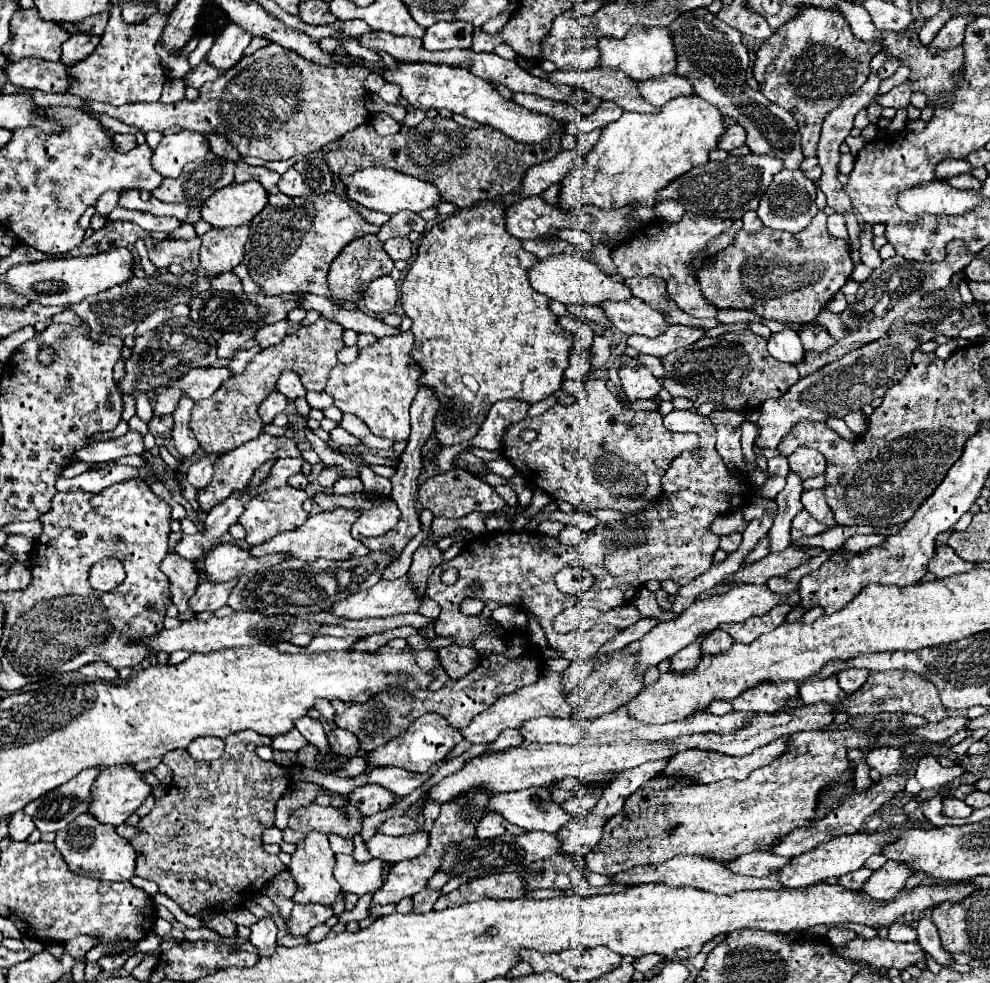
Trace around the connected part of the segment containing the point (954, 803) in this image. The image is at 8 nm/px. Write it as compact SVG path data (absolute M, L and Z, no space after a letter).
M945 798L943 800L943 814L947 816L957 816L957 818L967 818L971 816L973 808L968 806L964 801L955 798Z

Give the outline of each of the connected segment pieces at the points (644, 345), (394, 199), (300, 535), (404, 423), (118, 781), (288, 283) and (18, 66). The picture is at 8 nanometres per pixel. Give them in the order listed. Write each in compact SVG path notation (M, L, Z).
M671 326L671 328L667 328L667 332L663 332L663 336L657 336L657 338L629 336L627 344L631 348L635 348L637 352L645 352L645 354L653 354L653 356L663 358L665 354L669 354L669 352L673 352L677 348L691 346L693 342L697 342L703 336L705 336L705 330L703 328Z
M375 166L363 168L347 180L347 196L353 202L359 202L361 206L365 206L369 210L385 212L385 214L391 214L391 216L401 212L401 210L421 212L425 208L437 206L437 200L439 200L439 192L429 182L401 174L401 172L391 170L391 168L375 168Z
M335 508L331 512L313 514L297 530L281 532L267 544L259 544L251 548L251 554L265 556L269 552L283 552L283 554L291 554L293 558L301 558L301 560L315 560L315 558L347 560L351 556L361 556L363 548L359 544L353 544L353 536L351 536L351 526L357 518L359 518L359 510L351 510L351 508Z
M411 332L379 338L373 346L363 348L353 364L337 364L327 380L325 392L335 398L335 406L341 412L361 418L375 436L407 440L411 430L409 408L421 388L419 380L423 376L423 368L411 358L413 348L415 338Z
M129 764L121 766L111 766L101 772L99 780L93 784L93 802L89 812L99 818L103 824L113 824L121 826L137 808L145 802L145 798L151 796L151 786L145 782L145 774L131 768Z
M333 190L327 196L293 198L291 206L275 208L267 204L249 224L249 240L245 244L243 264L251 278L259 284L261 296L277 296L285 290L307 290L331 300L327 282L329 266L349 240L365 234L377 234L379 226L365 222L345 200Z
M19 60L5 66L7 80L19 88L37 88L43 92L67 92L67 70L61 62L47 60Z

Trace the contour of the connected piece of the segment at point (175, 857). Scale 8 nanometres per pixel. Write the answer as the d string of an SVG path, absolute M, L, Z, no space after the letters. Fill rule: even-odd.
M241 730L241 732L235 732L235 734L231 734L231 736L225 738L225 752L223 752L223 756L221 756L219 760L199 762L199 760L195 760L187 750L173 750L173 752L169 752L169 754L163 758L163 762L173 770L173 784L169 786L169 794L167 794L165 798L157 800L155 806L153 806L153 810L151 810L147 816L143 816L141 822L137 824L137 826L143 830L143 834L133 836L133 838L129 838L129 840L133 842L133 846L135 846L135 850L137 850L137 868L135 868L137 876L157 882L159 892L163 892L163 894L167 894L171 900L175 900L187 914L197 914L199 910L209 908L209 906L219 908L219 910L229 910L229 908L235 908L235 906L243 906L243 904L245 904L247 900L251 900L257 892L261 892L263 886L265 886L275 874L279 874L281 870L285 870L285 866L283 866L283 862L279 860L279 856L267 854L267 852L263 850L263 842L261 842L261 832L263 832L267 826L273 826L273 810L275 810L275 804L277 804L277 800L283 796L283 792L287 790L287 784L289 784L289 774L287 774L287 778L285 778L285 768L283 768L283 766L279 766L279 764L275 764L275 762L265 762L265 760L261 760L261 758L257 756L257 748L259 748L259 746L269 746L269 744L271 744L271 738L269 738L269 736L257 734L257 732L253 732L253 730ZM197 878L205 878L205 880L211 884L211 888L209 888L207 892L195 890L195 880L197 880Z

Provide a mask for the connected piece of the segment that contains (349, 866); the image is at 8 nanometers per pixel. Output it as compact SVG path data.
M337 854L335 858L335 880L341 884L343 892L353 892L361 896L367 892L375 892L383 886L383 864L377 858L369 862L357 862L353 860L353 856L347 854Z

